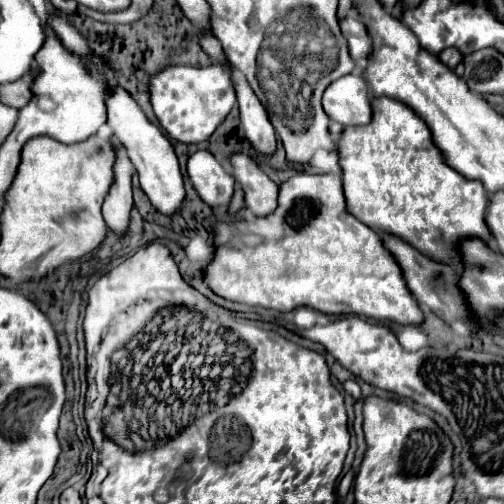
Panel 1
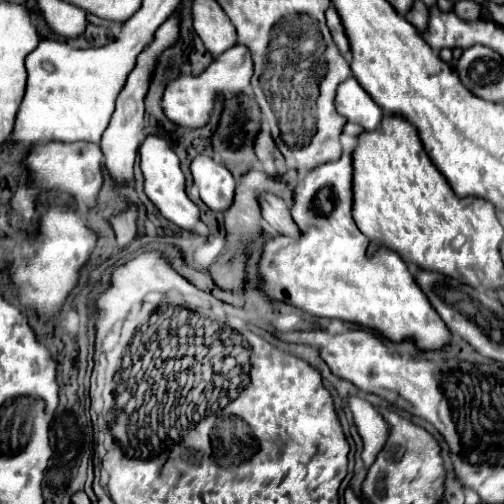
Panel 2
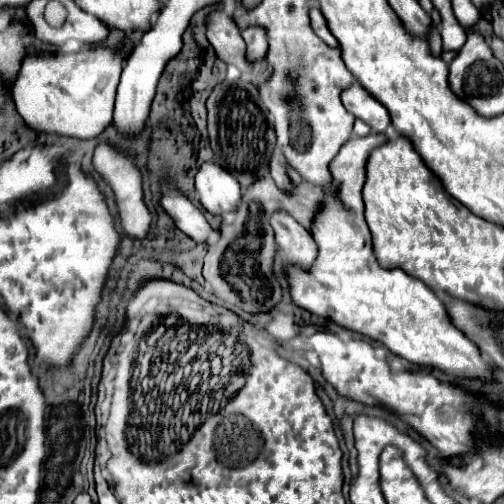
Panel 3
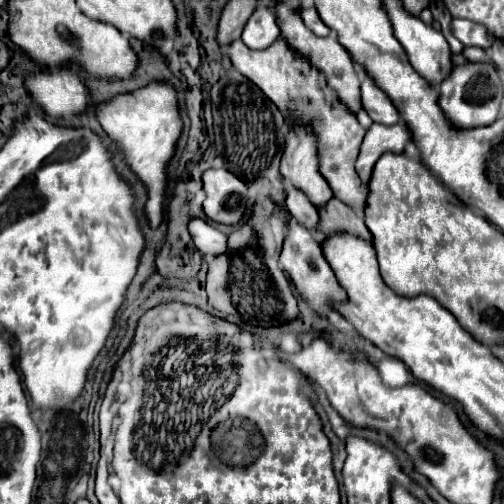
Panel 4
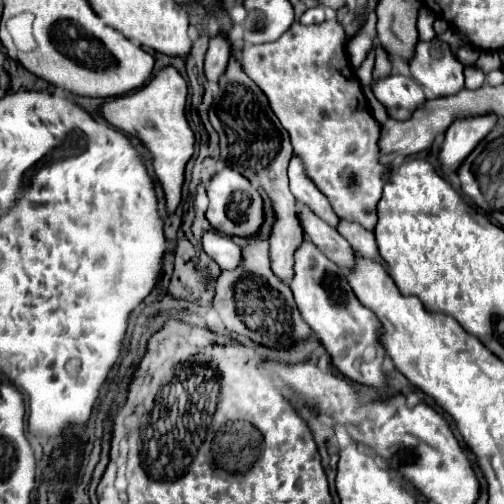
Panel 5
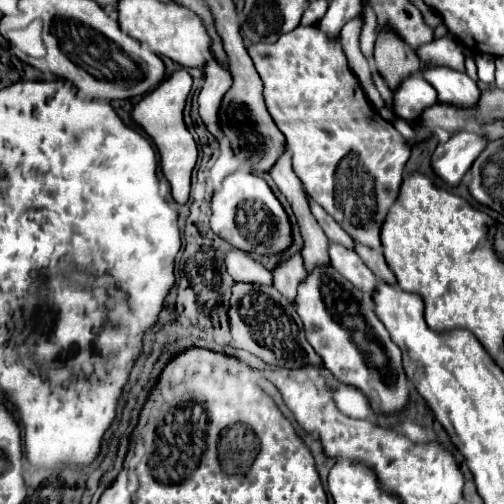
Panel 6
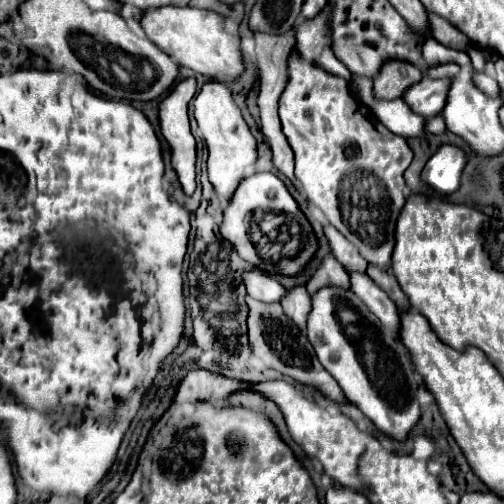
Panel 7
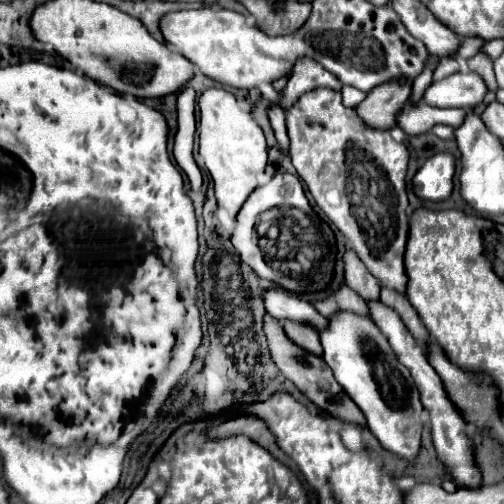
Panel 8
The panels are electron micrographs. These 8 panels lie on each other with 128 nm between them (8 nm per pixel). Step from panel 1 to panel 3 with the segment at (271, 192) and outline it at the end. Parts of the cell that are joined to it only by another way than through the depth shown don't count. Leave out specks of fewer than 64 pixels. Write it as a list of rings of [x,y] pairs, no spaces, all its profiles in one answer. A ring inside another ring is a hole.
[[[278,212],[272,216],[272,228],[276,234],[278,252],[282,252],[282,260],[286,266],[298,266],[308,270],[316,260],[316,242],[310,230],[302,228],[290,214]]]

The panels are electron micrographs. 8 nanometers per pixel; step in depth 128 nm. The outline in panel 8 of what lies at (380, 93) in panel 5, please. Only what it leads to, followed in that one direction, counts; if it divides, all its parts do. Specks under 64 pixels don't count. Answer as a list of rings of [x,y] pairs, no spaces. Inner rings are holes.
[[[456,72],[442,82],[428,86],[424,102],[434,108],[478,108],[486,98],[488,86],[476,72]]]

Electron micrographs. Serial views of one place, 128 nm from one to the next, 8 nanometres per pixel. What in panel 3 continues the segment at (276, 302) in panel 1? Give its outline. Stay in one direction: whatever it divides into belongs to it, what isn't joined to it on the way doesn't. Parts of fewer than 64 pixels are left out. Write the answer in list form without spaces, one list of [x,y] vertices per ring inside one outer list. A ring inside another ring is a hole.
[[[386,134],[352,136],[330,162],[332,182],[324,186],[324,212],[314,218],[310,228],[318,244],[318,258],[308,272],[288,268],[292,300],[316,316],[330,318],[352,332],[382,342],[392,354],[412,364],[436,368],[452,380],[462,378],[494,384],[492,364],[452,324],[444,302],[426,284],[410,278],[402,270],[380,268],[374,256],[372,236],[364,220],[362,186],[370,152],[386,142]]]

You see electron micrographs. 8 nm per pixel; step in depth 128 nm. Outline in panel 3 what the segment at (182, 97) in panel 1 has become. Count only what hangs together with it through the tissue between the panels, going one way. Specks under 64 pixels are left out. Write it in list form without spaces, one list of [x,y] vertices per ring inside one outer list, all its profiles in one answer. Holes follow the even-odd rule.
[[[248,26],[242,30],[242,38],[246,42],[248,60],[260,60],[268,52],[268,36],[260,26]]]

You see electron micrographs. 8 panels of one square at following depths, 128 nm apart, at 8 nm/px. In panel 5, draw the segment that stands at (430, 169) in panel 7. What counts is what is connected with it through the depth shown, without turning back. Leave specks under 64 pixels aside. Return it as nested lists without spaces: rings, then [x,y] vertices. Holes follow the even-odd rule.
[[[480,116],[480,118],[466,118],[456,120],[448,130],[438,154],[438,160],[450,170],[458,172],[460,164],[466,160],[468,152],[474,152],[476,144],[484,138],[484,134],[492,132],[496,124],[494,116]]]

